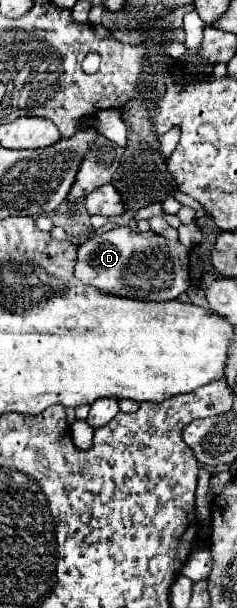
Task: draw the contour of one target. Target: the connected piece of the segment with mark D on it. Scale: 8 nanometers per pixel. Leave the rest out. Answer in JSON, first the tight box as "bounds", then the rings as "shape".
{"bounds":[75,227,191,301],"shape":[[[115,227],[107,233],[93,235],[87,243],[77,249],[77,263],[75,263],[75,277],[91,287],[97,287],[103,293],[129,297],[137,301],[173,301],[177,299],[187,287],[191,285],[189,279],[189,251],[179,241],[169,241],[153,231],[141,233],[131,227]]]}

